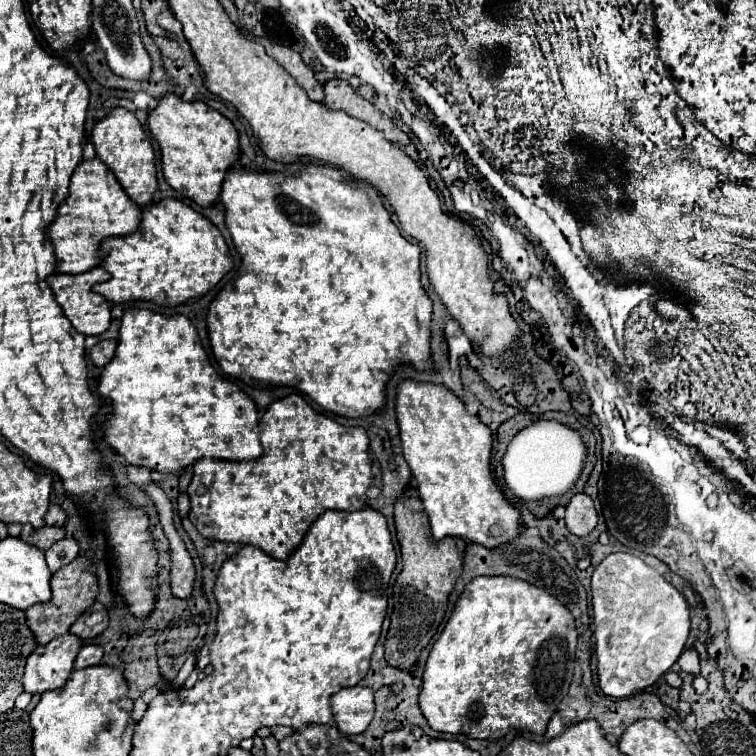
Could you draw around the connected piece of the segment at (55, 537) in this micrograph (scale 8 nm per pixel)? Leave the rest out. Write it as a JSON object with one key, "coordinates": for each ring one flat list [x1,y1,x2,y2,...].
{"coordinates":[[23,525,23,531,21,531,21,539,39,547,39,549,49,549,53,543,57,543,59,539,65,537,65,529,63,527,41,527,41,529,33,529,31,525]]}

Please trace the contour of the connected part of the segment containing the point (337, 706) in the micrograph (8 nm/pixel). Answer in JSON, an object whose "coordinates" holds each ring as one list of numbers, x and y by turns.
{"coordinates":[[363,685,341,689,331,697,333,719,343,735,363,733,373,719,373,691]]}

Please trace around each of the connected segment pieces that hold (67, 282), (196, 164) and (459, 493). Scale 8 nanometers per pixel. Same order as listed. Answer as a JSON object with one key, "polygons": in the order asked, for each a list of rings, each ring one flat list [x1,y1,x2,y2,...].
{"polygons":[[[99,267,99,269,91,269,89,273,81,273,81,275,57,273,57,275,49,277,49,287,53,289,55,301,61,305,65,317,73,323,73,327,83,335,101,335,111,325,111,303,105,301,105,297,93,293,93,289,91,289,95,283,107,281,109,275,111,273,107,273,103,267]],[[169,93,149,111,149,133,159,143,165,181,197,205,211,207,221,193,223,177,239,159,239,133,233,123,201,101,187,103]],[[407,379,399,385,397,391,397,421,401,429,403,455,411,467,413,477,417,479,419,497,431,519,431,533,435,541,441,541,443,537,461,537,487,549,495,549,513,541,519,535,523,527,521,513,505,499,503,491,495,485,491,477,491,429,483,425,479,417,469,415,457,395,441,385,415,383]]]}

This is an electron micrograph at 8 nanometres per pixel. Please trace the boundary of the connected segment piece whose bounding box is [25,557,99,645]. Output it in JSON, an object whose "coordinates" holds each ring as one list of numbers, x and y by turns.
{"coordinates":[[77,557,75,561,59,569,51,579,51,589,53,589,51,601,37,603,25,611,27,625,33,631,35,641,39,645,47,645,53,637,69,633,69,627,73,625,73,621,77,621,77,617,97,601,97,595,99,595,97,577,87,567,89,567,89,561,85,557]]}

